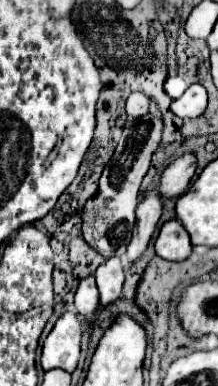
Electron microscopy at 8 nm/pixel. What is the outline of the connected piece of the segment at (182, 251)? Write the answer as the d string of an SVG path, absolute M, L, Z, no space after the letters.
M170 219L162 225L158 239L154 241L154 251L166 261L180 261L192 253L190 235L184 231L178 219Z

